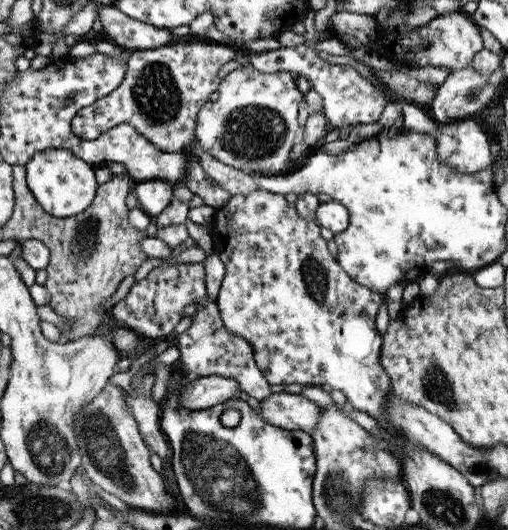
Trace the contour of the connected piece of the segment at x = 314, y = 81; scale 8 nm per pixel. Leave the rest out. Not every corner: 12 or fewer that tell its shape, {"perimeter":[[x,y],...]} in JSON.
{"perimeter":[[311,48],[254,52],[263,73],[306,77],[333,128],[378,122],[389,101]]}

